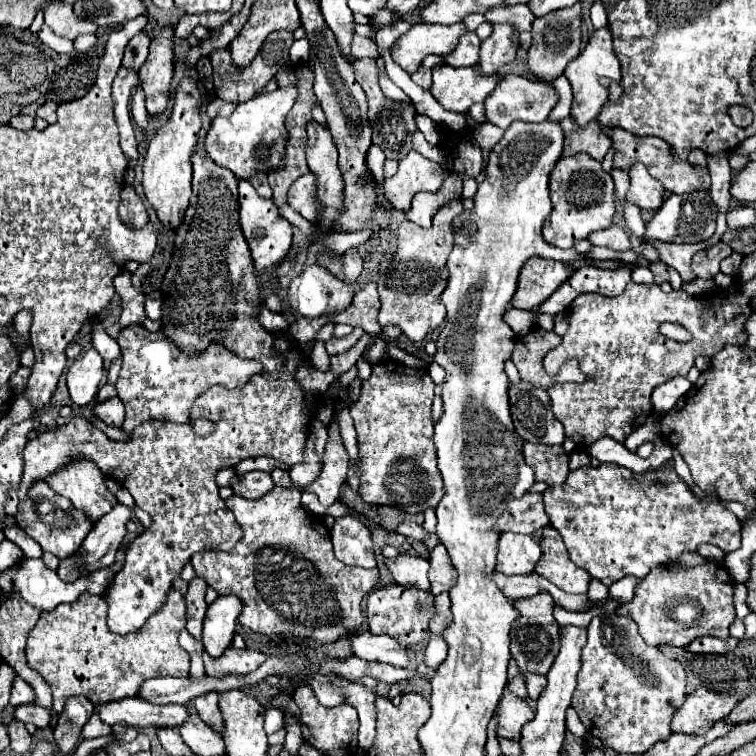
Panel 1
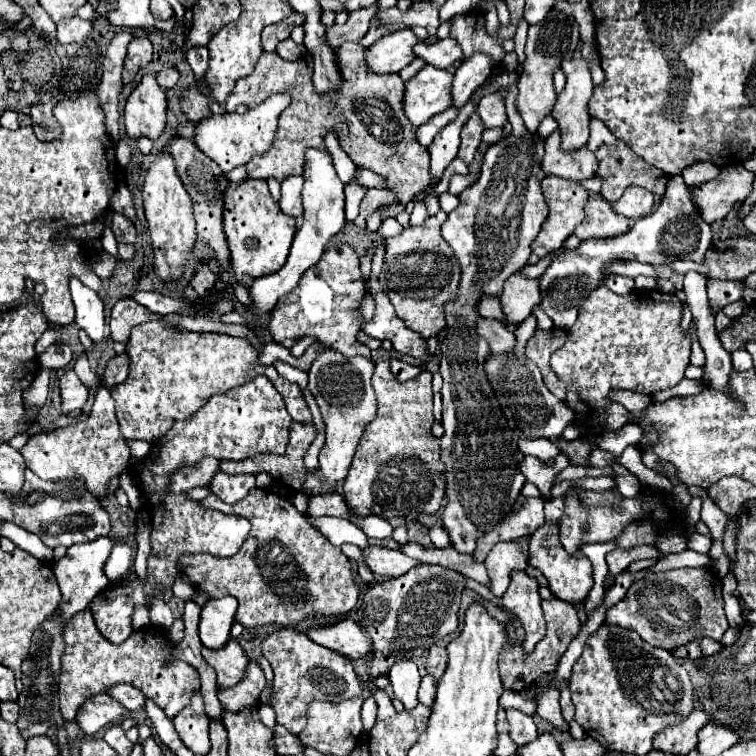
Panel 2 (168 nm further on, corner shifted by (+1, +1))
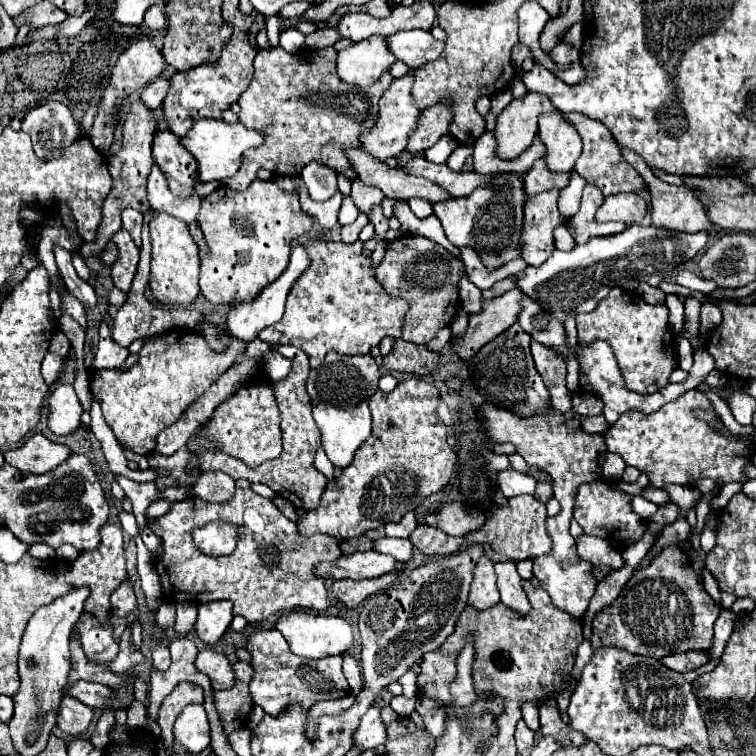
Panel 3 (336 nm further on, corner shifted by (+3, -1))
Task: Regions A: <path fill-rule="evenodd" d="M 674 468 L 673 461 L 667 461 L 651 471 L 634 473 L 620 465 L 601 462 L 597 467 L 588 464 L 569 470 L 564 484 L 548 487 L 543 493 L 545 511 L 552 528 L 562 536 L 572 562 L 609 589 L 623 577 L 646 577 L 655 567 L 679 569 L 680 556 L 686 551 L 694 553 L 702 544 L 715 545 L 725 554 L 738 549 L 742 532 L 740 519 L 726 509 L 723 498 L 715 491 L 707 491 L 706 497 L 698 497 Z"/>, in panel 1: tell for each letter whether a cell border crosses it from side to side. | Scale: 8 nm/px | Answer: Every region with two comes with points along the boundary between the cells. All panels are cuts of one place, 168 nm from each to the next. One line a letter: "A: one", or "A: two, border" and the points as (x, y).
A: one

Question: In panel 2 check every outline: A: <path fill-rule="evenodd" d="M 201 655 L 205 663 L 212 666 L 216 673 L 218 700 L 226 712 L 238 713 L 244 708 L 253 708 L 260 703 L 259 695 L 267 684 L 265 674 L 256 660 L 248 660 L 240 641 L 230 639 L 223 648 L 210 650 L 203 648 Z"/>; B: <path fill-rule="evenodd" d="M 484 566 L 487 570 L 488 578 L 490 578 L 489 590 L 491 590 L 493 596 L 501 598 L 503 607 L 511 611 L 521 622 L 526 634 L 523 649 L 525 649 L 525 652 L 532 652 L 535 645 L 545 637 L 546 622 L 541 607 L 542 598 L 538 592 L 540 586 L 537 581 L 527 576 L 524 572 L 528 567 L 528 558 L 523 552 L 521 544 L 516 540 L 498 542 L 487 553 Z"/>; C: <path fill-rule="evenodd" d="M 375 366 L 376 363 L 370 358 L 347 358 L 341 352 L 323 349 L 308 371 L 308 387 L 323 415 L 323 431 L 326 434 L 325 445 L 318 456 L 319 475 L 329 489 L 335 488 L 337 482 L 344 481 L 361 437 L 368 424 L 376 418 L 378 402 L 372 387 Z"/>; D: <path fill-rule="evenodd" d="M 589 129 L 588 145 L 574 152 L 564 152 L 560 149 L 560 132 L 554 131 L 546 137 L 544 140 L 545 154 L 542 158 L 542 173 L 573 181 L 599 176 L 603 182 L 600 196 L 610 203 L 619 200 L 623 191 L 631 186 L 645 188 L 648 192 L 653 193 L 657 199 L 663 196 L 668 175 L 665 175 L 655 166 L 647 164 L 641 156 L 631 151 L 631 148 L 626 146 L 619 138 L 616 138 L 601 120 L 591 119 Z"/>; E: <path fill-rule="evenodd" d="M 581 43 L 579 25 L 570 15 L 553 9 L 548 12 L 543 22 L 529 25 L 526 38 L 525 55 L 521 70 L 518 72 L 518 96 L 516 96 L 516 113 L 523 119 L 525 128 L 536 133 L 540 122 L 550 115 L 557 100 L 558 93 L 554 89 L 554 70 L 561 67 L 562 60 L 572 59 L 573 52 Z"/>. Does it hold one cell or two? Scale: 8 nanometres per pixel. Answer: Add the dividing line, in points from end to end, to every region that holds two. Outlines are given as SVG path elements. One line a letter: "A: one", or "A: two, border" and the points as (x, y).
A: two, border (250, 660), (245, 667), (245, 673), (233, 686), (218, 689)
B: two, border (523, 571), (514, 570), (510, 574), (509, 583), (501, 598)
C: one
D: two, border (585, 147), (598, 162), (594, 175)
E: one

